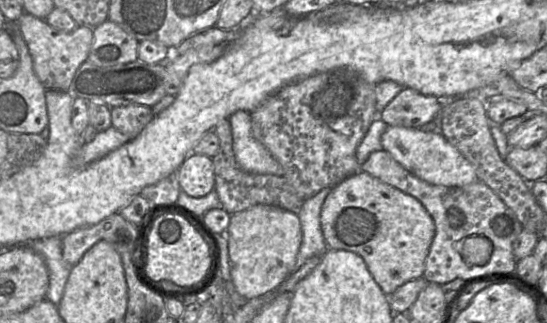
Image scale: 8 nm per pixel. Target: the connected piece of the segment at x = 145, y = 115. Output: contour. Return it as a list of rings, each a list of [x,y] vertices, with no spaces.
[[[142,105],[120,106],[111,109],[112,126],[130,140],[138,136],[154,116],[150,107]]]

